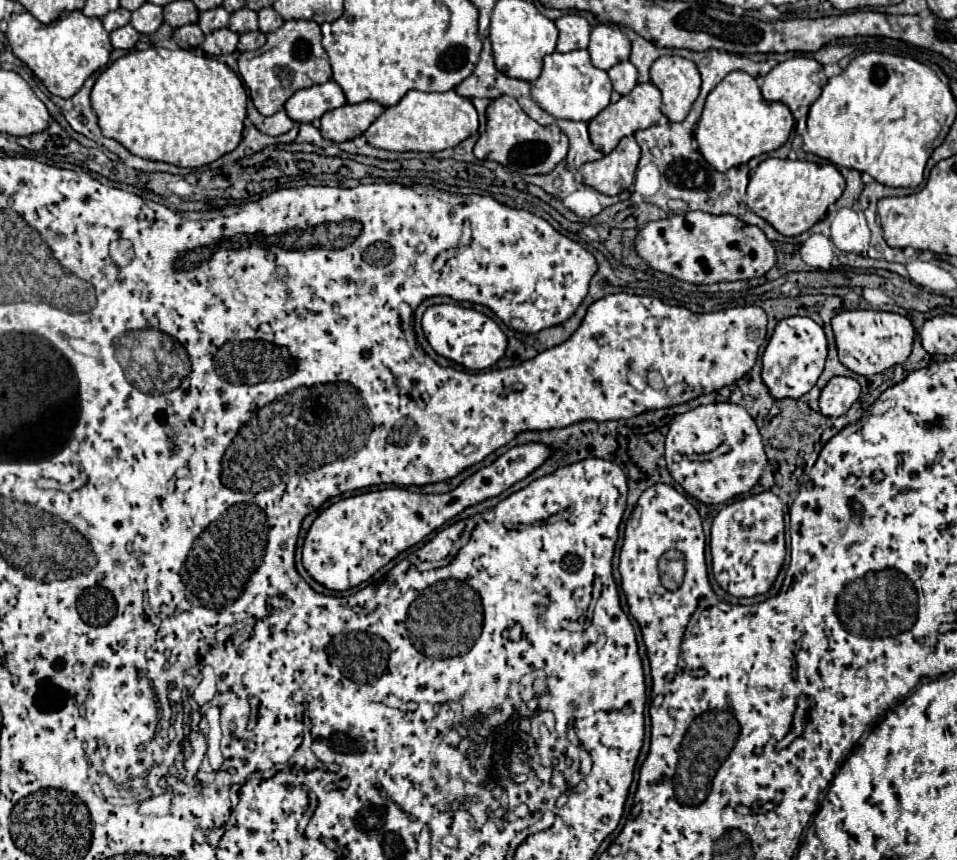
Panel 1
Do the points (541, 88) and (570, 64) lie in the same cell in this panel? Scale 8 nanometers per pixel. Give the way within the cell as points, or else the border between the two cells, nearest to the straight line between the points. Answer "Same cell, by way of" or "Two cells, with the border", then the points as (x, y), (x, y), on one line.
Same cell, by way of (562, 80)

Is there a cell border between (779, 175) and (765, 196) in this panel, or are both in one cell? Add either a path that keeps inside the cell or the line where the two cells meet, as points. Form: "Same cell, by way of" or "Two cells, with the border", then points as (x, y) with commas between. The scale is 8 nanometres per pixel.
Same cell, by way of (770, 181)

